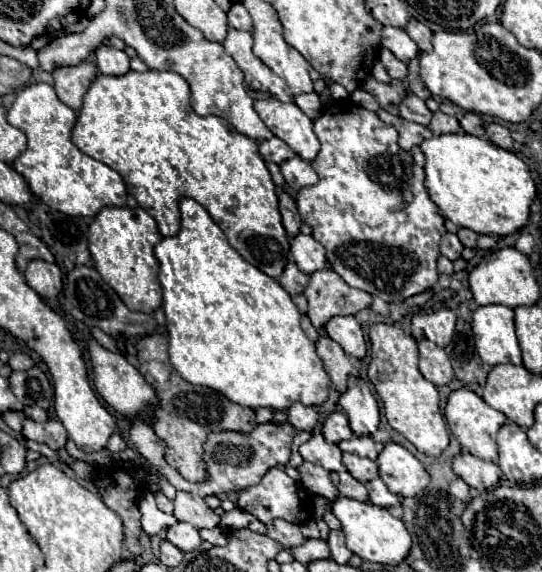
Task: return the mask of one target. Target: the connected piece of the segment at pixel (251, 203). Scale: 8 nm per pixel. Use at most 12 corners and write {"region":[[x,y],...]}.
{"region":[[179,73],[97,75],[71,133],[163,237],[205,207],[273,279],[291,257],[257,143]]}

